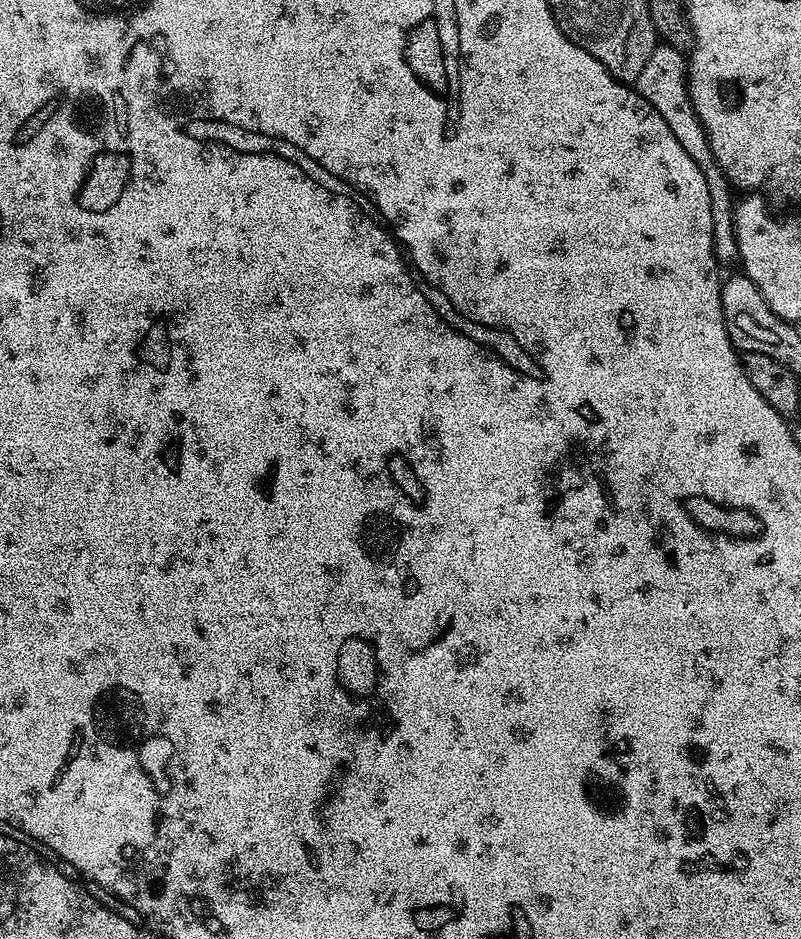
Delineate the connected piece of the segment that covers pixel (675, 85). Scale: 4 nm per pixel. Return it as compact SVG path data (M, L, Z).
M657 43L650 58L646 58L646 66L642 66L642 74L638 74L634 87L638 94L642 94L642 98L646 98L646 102L650 102L650 106L654 106L654 110L658 110L658 114L662 114L666 126L670 126L674 138L678 138L678 143L682 145L682 150L686 150L686 154L690 154L690 158L698 162L698 170L702 170L702 178L706 178L706 186L710 190L710 218L714 220L712 231L714 254L721 265L735 265L740 255L738 254L736 227L732 217L734 196L731 196L733 193L730 191L729 182L710 150L708 135L705 134L702 122L690 102L688 61L685 53L669 44Z

